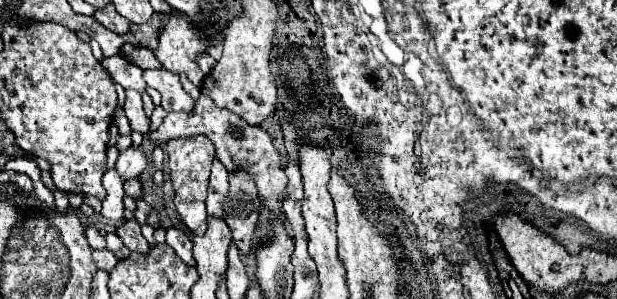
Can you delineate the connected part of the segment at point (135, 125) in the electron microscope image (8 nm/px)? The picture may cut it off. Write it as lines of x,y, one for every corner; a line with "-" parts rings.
127,91
127,101
125,101
125,117
129,119
129,125
133,131
139,133
147,133
151,127
151,119
145,115
143,111
143,103
141,103
141,93
137,91

